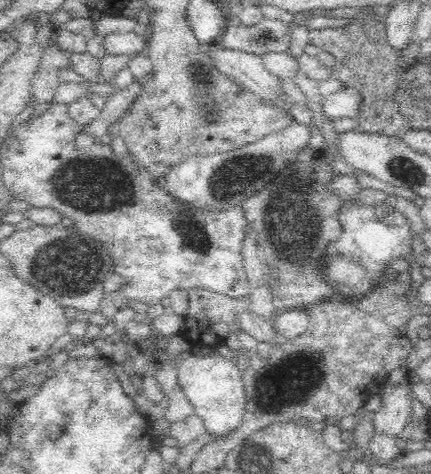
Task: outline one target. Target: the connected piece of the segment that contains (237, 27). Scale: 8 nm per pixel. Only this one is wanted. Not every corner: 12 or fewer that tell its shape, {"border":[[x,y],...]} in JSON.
{"border":[[286,17],[232,20],[211,44],[261,57],[289,52]]}

